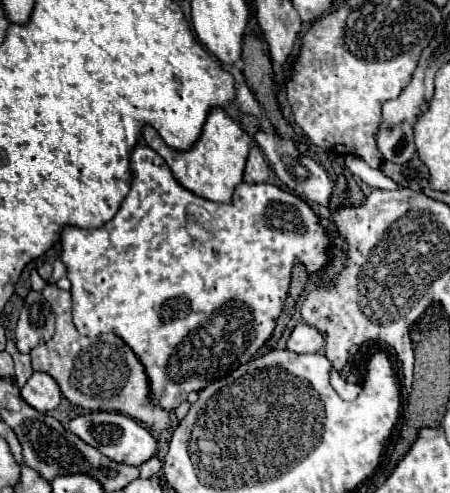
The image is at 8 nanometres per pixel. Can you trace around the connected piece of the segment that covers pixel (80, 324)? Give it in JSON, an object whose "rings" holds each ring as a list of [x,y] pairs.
{"rings":[[[139,144],[133,152],[131,172],[133,172],[131,190],[129,190],[127,198],[123,200],[119,212],[115,214],[115,218],[111,222],[107,222],[105,226],[95,228],[95,230],[83,230],[83,228],[73,228],[73,226],[63,228],[63,234],[61,234],[61,248],[63,248],[61,262],[67,268],[67,278],[71,280],[71,288],[73,288],[73,324],[75,324],[75,328],[81,334],[91,336],[91,338],[99,336],[101,332],[119,334],[133,348],[133,352],[137,354],[137,358],[145,366],[155,402],[161,404],[165,410],[173,410],[183,400],[187,400],[187,394],[191,390],[197,390],[197,392],[203,390],[211,382],[229,376],[233,370],[247,364],[249,358],[253,358],[253,354],[269,340],[269,336],[273,332],[273,326],[275,326],[275,320],[283,310],[285,296],[287,296],[287,290],[290,287],[293,266],[303,264],[307,268],[307,274],[319,274],[319,270],[323,270],[331,262],[329,248],[333,246],[333,240],[327,234],[327,230],[321,226],[319,216],[313,212],[313,208],[301,196],[285,192],[285,190],[281,190],[273,184],[241,182],[235,188],[235,196],[233,196],[231,204],[217,204],[217,202],[199,198],[193,192],[179,186],[175,182],[171,170],[167,168],[165,160],[145,144],[143,146]]]}

